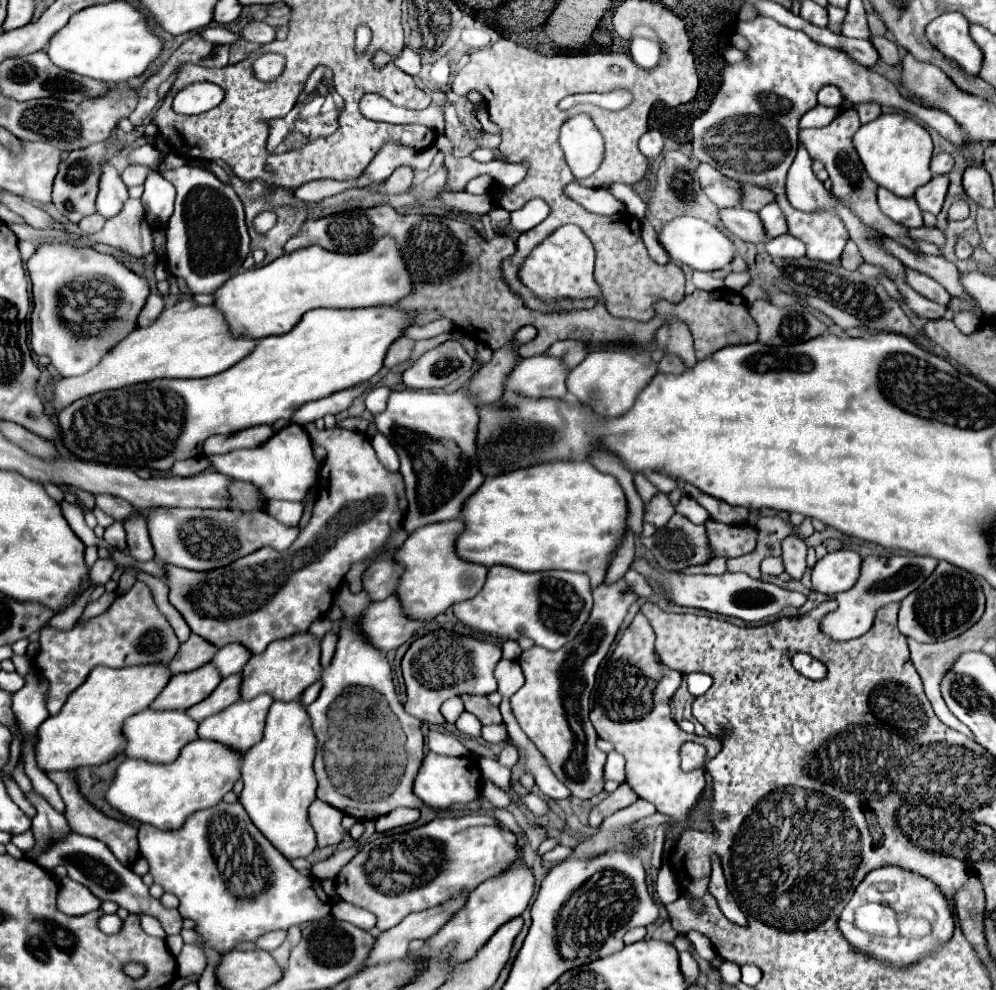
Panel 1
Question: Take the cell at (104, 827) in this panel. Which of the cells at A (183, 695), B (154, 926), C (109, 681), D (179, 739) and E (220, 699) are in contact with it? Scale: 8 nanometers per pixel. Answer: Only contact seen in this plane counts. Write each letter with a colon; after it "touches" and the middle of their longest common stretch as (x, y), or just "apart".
A: apart
B: apart
C: touches (61, 770)
D: apart
E: apart

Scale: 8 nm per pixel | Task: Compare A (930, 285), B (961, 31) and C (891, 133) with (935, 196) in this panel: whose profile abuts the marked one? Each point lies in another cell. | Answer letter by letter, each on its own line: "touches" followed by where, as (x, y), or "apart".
A: apart
B: apart
C: touches (921, 185)

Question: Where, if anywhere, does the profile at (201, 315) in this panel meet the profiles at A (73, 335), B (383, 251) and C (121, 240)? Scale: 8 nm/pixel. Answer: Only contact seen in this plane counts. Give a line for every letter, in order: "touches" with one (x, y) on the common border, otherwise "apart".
A: touches (101, 358)
B: touches (230, 326)
C: apart

